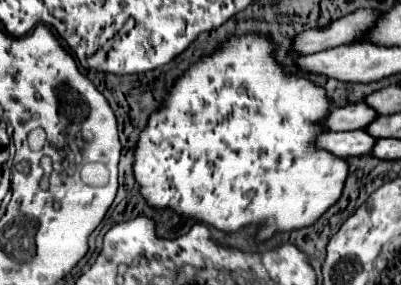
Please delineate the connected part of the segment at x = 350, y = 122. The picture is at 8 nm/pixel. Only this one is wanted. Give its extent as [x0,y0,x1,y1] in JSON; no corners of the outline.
[327,102,379,130]

